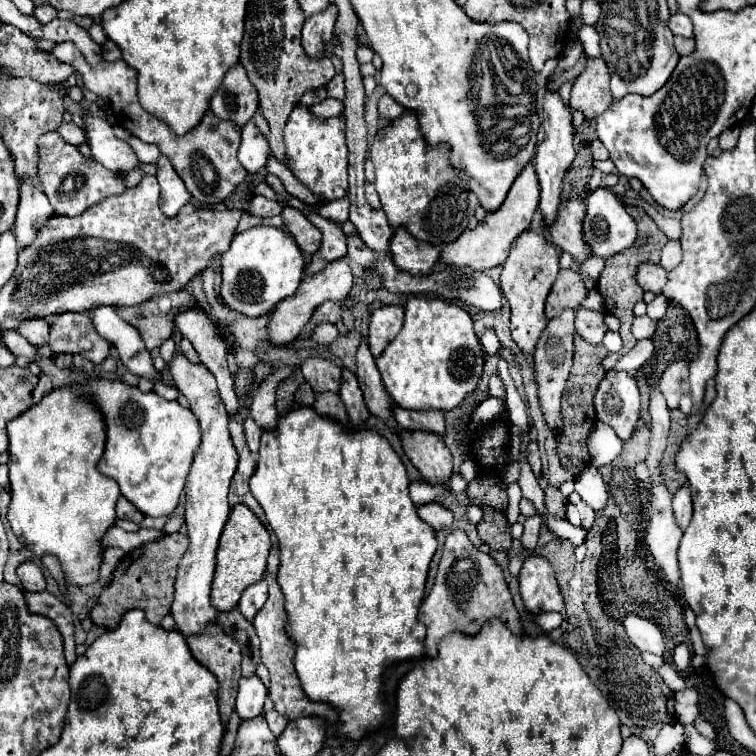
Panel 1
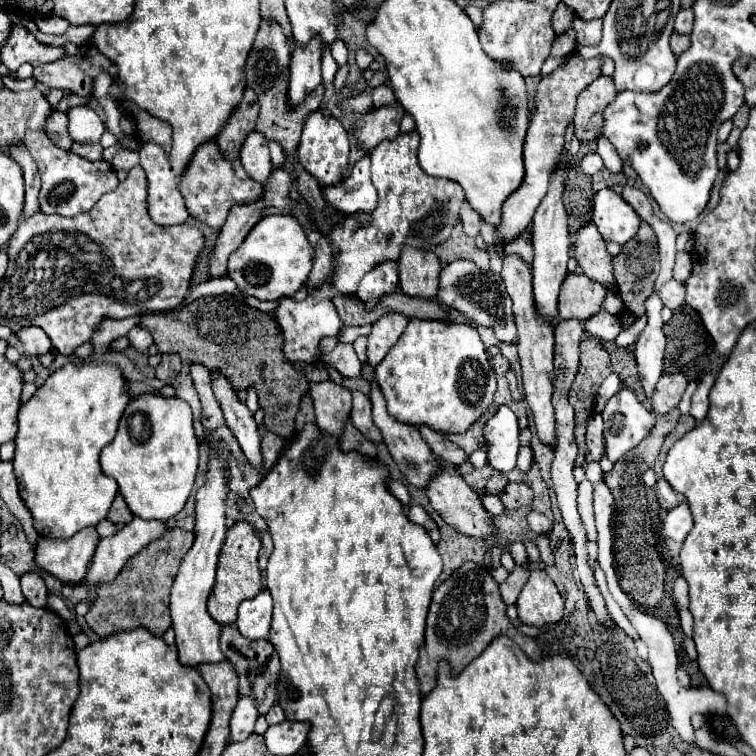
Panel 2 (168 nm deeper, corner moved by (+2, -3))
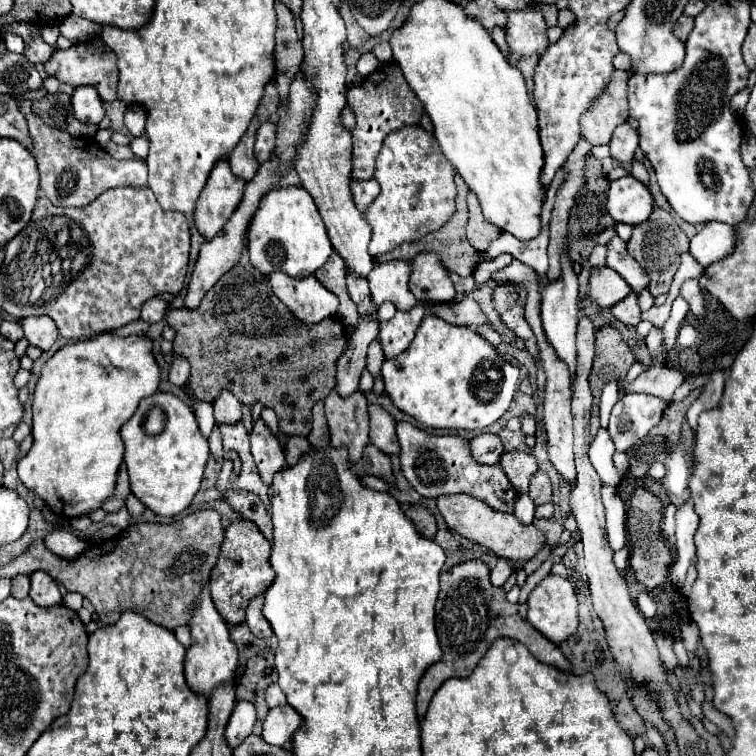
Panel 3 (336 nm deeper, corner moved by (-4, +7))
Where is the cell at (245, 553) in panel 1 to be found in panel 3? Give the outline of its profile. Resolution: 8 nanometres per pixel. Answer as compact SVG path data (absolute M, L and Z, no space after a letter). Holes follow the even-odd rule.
M248 519L232 521L232 525L226 529L224 543L222 543L222 549L218 555L218 563L210 573L212 601L226 623L230 623L230 625L242 623L248 601L254 599L256 595L262 595L266 591L266 587L272 583L274 571L270 569L268 557L270 557L270 543L256 529L256 523L252 523Z

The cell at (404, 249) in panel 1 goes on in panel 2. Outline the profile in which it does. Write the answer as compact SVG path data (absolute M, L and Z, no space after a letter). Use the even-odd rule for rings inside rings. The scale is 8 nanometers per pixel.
M406 245L402 247L398 267L400 267L400 287L404 295L424 299L436 297L442 267L434 253Z

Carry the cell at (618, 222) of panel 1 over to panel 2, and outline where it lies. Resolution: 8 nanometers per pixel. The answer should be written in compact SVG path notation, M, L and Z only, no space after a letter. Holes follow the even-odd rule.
M602 189L594 199L594 223L608 243L616 241L624 245L638 233L640 217L622 195L612 189Z

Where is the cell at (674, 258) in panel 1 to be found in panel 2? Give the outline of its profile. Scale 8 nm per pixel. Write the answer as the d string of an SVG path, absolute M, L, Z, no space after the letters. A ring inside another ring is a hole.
M682 251L682 253L678 253L678 255L676 255L674 277L676 277L678 281L686 281L690 273L692 273L692 259L690 259L690 255L688 255L686 251Z

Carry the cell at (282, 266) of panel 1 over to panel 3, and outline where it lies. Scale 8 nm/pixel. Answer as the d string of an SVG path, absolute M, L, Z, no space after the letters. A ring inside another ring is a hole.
M278 187L270 191L248 227L248 255L254 269L266 277L274 271L284 271L290 277L304 279L320 269L332 253L324 221L304 187Z

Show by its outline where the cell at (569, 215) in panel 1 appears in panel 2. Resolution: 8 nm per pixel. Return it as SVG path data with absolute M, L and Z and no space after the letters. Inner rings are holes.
M594 223L580 227L578 243L572 245L572 255L578 259L578 265L592 281L598 281L610 289L616 285L612 255L606 251L606 241Z

